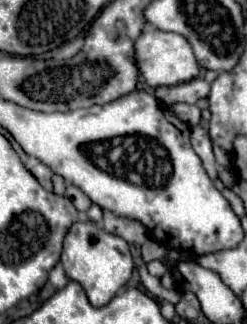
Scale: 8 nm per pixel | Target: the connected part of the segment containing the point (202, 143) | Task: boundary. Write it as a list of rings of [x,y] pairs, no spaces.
[[[201,124],[191,130],[191,146],[197,152],[197,156],[203,160],[203,166],[205,166],[209,178],[215,180],[217,178],[217,162],[213,156],[213,144],[211,144],[209,132]]]

